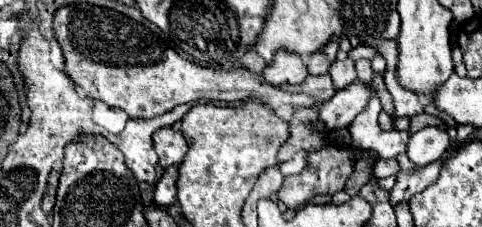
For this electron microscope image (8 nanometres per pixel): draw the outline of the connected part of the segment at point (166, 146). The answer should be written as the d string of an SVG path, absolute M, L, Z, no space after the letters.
M161 128L153 134L153 148L159 156L159 166L179 166L187 154L187 140L175 128Z

